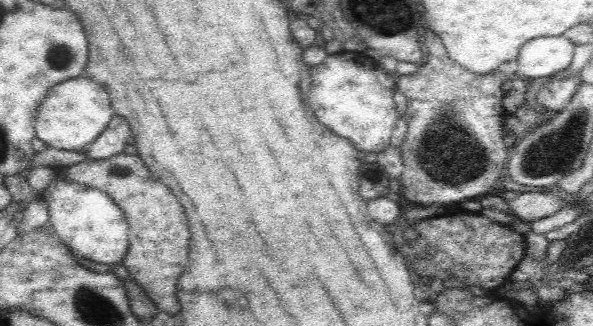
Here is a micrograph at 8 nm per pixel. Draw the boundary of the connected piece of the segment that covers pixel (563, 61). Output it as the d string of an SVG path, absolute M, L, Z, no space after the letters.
M566 35L534 38L519 50L517 70L528 78L552 76L570 66L574 50Z

